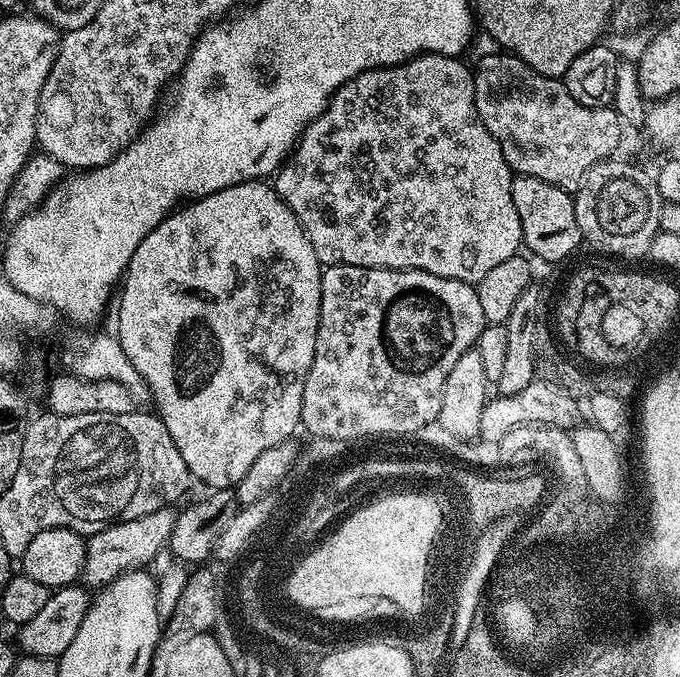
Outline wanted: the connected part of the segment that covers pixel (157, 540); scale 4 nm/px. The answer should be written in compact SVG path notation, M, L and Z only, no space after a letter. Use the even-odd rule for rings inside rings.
M175 507L159 508L154 510L154 514L146 514L142 518L105 524L102 530L89 535L84 541L86 558L80 571L80 580L89 589L103 590L115 582L122 573L135 572L151 565L168 547L168 539L174 530L176 514Z

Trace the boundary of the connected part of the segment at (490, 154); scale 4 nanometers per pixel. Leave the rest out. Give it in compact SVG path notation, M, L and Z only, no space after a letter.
M429 52L415 56L404 64L395 64L389 68L372 68L358 74L346 82L328 101L322 114L304 127L304 133L296 141L287 160L280 165L274 176L274 187L278 195L287 202L290 210L298 218L314 254L318 254L321 265L349 264L363 268L409 268L426 270L442 278L454 278L470 285L476 285L492 267L506 262L506 258L517 255L522 248L522 222L518 222L518 210L514 210L512 193L512 167L502 154L502 146L486 130L476 109L476 87L472 81L474 72L464 65L463 59L454 56L442 56L438 52Z

